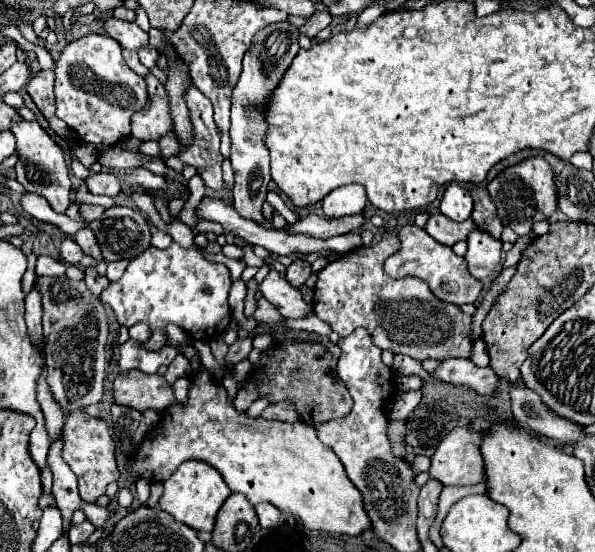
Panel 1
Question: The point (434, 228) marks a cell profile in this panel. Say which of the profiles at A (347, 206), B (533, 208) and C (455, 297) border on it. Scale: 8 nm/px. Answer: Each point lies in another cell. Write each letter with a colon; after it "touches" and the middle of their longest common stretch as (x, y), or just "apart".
A: apart
B: apart
C: touches (434, 239)

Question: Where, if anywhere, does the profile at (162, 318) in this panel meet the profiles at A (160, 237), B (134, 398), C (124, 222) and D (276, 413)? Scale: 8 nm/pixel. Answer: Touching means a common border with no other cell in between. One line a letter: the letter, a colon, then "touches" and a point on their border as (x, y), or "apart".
A: touches (161, 247)
B: apart
C: touches (140, 253)
D: apart

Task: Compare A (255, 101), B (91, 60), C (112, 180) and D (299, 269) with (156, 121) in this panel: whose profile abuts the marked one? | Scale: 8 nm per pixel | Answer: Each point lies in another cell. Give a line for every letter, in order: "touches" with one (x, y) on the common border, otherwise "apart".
A: apart
B: touches (142, 107)
C: apart
D: apart

